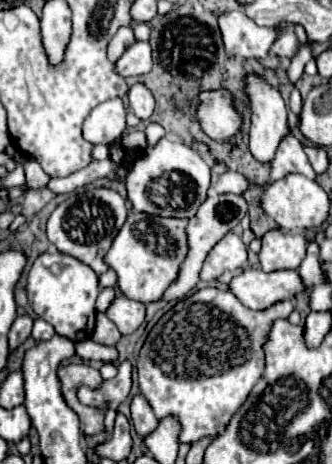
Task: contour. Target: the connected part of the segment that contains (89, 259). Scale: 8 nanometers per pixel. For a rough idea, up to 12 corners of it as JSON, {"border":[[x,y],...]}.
{"border":[[110,187],[70,193],[48,219],[58,251],[98,275],[128,217]]}

